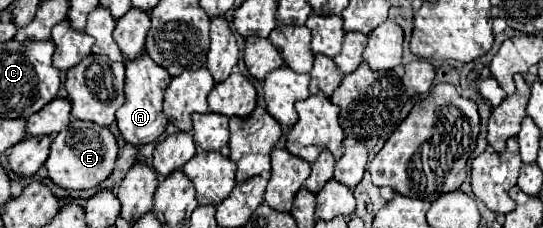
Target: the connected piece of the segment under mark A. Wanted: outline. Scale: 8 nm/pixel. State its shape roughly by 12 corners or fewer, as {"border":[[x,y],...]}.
{"border":[[143,53],[125,61],[117,125],[127,143],[155,141],[167,125],[167,69]]}

